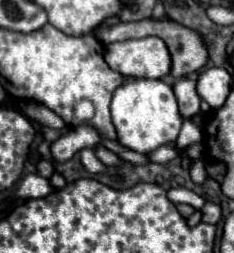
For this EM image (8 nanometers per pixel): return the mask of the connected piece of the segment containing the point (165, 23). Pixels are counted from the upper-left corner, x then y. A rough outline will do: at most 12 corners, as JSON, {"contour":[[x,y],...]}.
{"contour":[[143,20],[95,30],[107,46],[119,38],[159,36],[183,78],[209,62],[197,30],[175,20]]}

